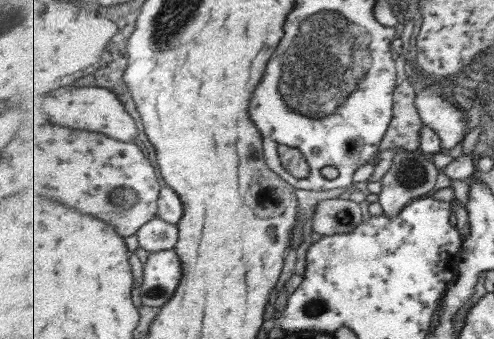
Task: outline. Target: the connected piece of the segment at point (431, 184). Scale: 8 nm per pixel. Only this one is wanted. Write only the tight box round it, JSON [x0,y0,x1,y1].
[378,148,439,215]

